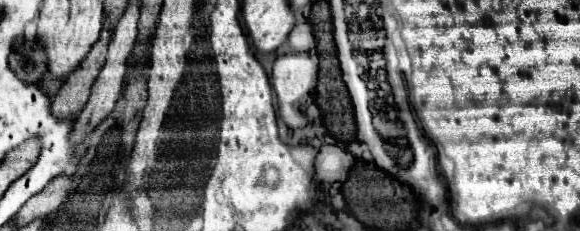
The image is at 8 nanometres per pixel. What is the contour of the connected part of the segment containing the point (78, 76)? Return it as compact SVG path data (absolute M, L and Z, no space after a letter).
M106 20L102 26L102 32L100 32L100 40L92 46L88 58L60 86L60 92L52 100L52 114L56 118L78 116L82 112L82 108L86 106L88 96L90 96L90 88L92 88L98 72L102 70L102 62L106 56L106 48L108 48L112 30L114 30L112 24Z

